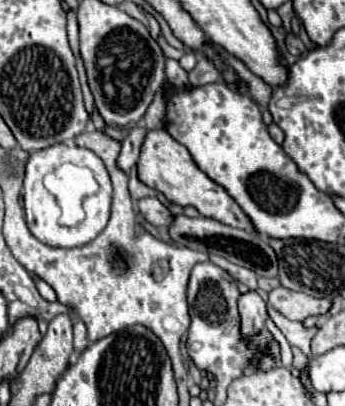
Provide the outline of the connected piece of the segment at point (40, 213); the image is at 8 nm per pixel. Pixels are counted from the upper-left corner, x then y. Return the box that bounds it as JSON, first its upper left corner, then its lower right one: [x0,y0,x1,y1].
[24,145,112,247]

